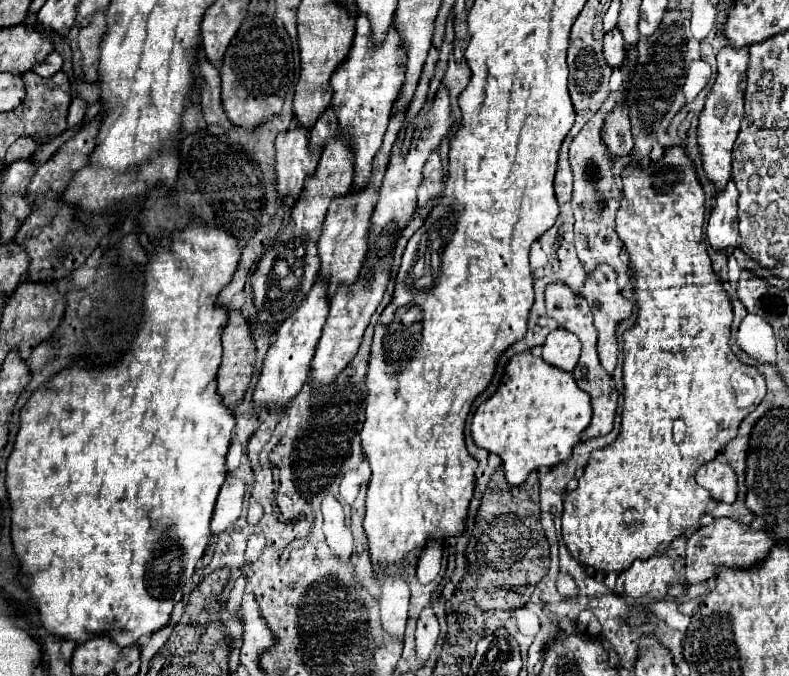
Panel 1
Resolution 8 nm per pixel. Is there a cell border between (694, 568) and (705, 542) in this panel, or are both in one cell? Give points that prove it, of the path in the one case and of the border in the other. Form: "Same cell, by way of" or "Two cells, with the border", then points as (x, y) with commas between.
Same cell, by way of (706, 555), (711, 544)

